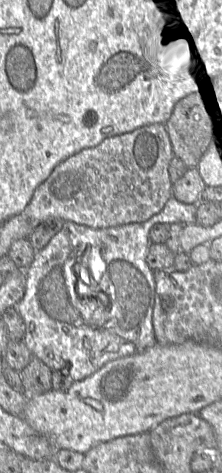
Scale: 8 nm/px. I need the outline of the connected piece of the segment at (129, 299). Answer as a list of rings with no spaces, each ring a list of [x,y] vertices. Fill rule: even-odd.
[[[171,197],[165,203],[162,210],[152,216],[145,222],[134,223],[128,225],[121,225],[110,228],[93,229],[84,225],[76,224],[67,221],[64,223],[61,230],[51,238],[48,244],[39,251],[35,252],[34,259],[30,266],[25,270],[26,287],[24,296],[16,305],[17,310],[24,320],[26,331],[24,336],[24,343],[32,353],[33,357],[37,357],[45,363],[52,371],[60,371],[67,374],[73,381],[77,382],[94,374],[106,363],[136,354],[143,353],[147,349],[154,346],[157,341],[153,329],[153,308],[155,300],[155,280],[154,272],[149,268],[146,258],[151,244],[149,239],[150,229],[158,224],[180,224],[189,225],[196,223],[196,204],[186,204],[179,202],[177,199]]]

